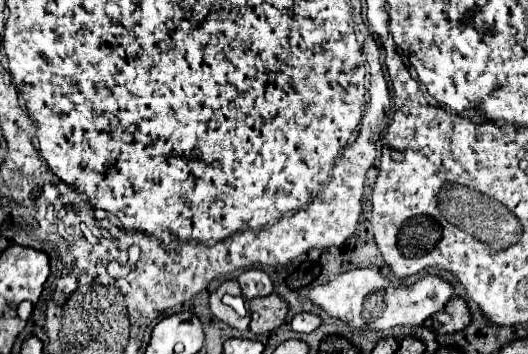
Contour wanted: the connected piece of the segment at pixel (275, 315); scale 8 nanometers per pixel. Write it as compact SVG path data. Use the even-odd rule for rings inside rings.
M273 292L271 296L251 300L249 308L251 308L251 324L249 324L251 332L267 334L277 330L285 322L289 304L279 294Z

